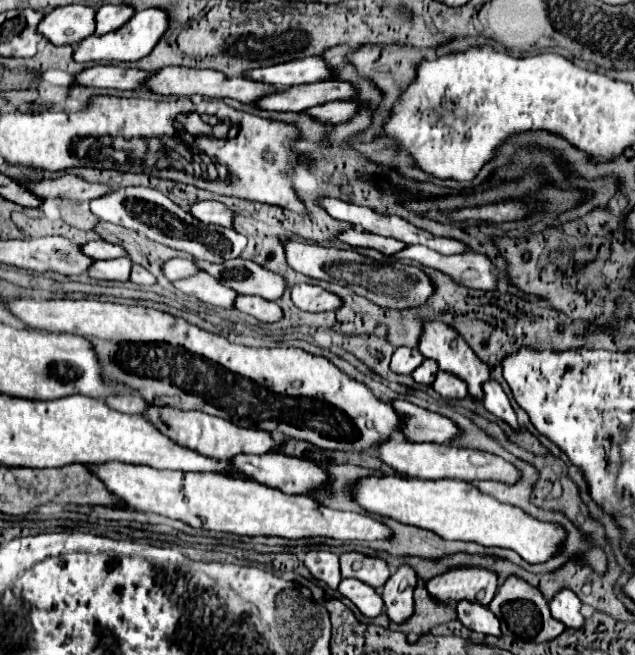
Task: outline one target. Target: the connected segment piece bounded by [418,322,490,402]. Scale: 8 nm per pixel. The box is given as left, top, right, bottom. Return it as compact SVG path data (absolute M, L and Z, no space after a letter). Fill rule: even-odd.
M432 322L432 324L426 324L422 336L420 336L420 344L418 344L418 350L430 358L430 360L436 360L436 364L440 366L440 370L444 372L450 372L454 376L458 376L460 380L466 382L468 386L468 396L474 400L474 402L482 402L484 398L484 382L490 380L490 368L478 360L478 356L472 352L472 348L468 348L468 344L464 344L464 338L460 338L458 332L452 332L452 328L448 328L446 324L440 324L440 322Z

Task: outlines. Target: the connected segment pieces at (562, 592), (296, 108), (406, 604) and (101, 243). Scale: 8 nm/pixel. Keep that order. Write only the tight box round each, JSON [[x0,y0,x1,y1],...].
[[550,588,584,628],[258,80,356,112],[382,564,416,622],[84,240,128,260]]

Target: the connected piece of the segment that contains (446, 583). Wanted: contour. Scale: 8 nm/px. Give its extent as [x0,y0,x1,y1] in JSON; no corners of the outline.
[426,566,498,606]

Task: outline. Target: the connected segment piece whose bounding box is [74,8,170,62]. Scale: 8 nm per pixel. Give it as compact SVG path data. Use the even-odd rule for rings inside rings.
M146 8L142 12L136 12L122 28L104 34L104 36L90 36L78 44L74 50L76 62L136 62L152 52L152 48L158 44L162 34L168 30L170 16L162 8Z

